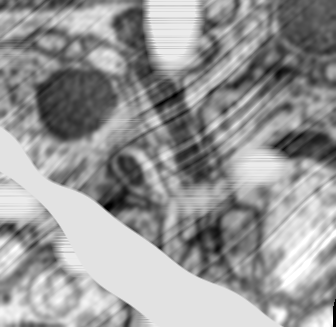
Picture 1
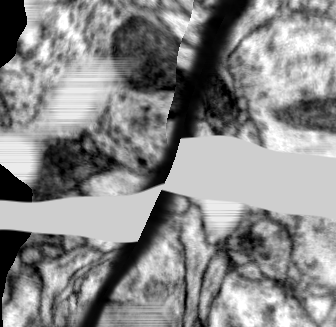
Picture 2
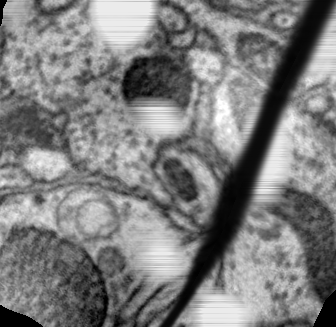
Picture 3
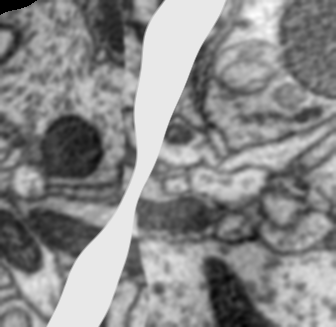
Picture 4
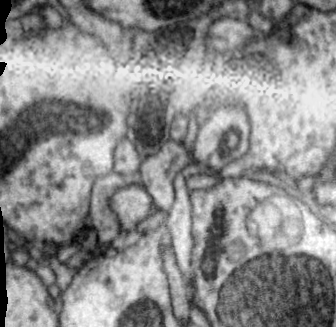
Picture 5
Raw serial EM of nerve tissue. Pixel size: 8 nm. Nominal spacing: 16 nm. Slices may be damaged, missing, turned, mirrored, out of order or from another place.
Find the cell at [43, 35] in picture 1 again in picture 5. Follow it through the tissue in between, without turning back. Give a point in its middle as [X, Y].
[278, 7]

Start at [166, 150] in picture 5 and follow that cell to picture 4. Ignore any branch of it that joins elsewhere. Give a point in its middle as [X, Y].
[229, 191]

